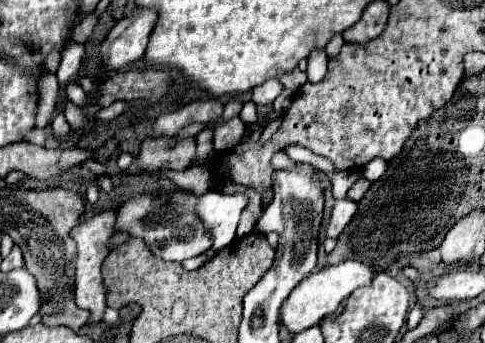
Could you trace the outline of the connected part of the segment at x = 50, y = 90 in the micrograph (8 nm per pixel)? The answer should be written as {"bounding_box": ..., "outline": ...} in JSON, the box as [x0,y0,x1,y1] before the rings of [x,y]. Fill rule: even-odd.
{"bounding_box":[36,73,58,129],"outline":[[[44,73],[38,81],[39,105],[36,113],[36,129],[42,129],[48,125],[53,117],[58,98],[58,79],[54,73]]]}

